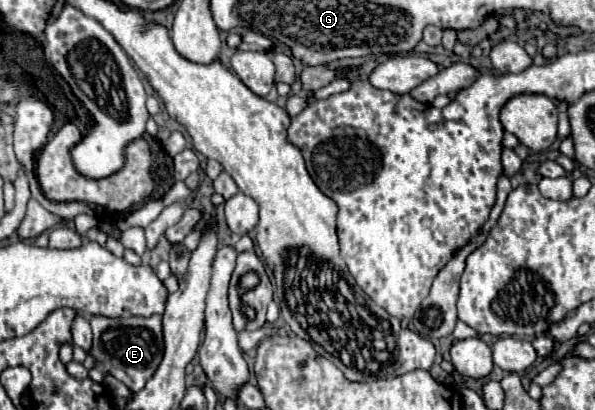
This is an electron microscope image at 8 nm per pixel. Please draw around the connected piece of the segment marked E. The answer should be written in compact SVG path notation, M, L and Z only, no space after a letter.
M93 317L91 319L93 329L93 351L91 355L101 363L101 367L125 383L133 393L141 391L145 383L151 379L155 369L159 367L159 361L163 357L163 335L161 335L161 317Z

